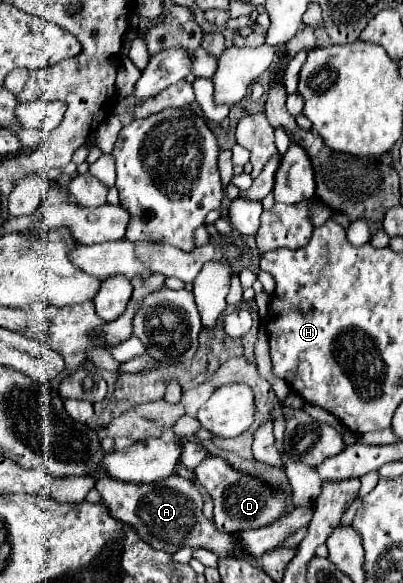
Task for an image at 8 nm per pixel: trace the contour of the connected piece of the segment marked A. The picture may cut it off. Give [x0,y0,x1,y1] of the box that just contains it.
[96,475,254,561]

